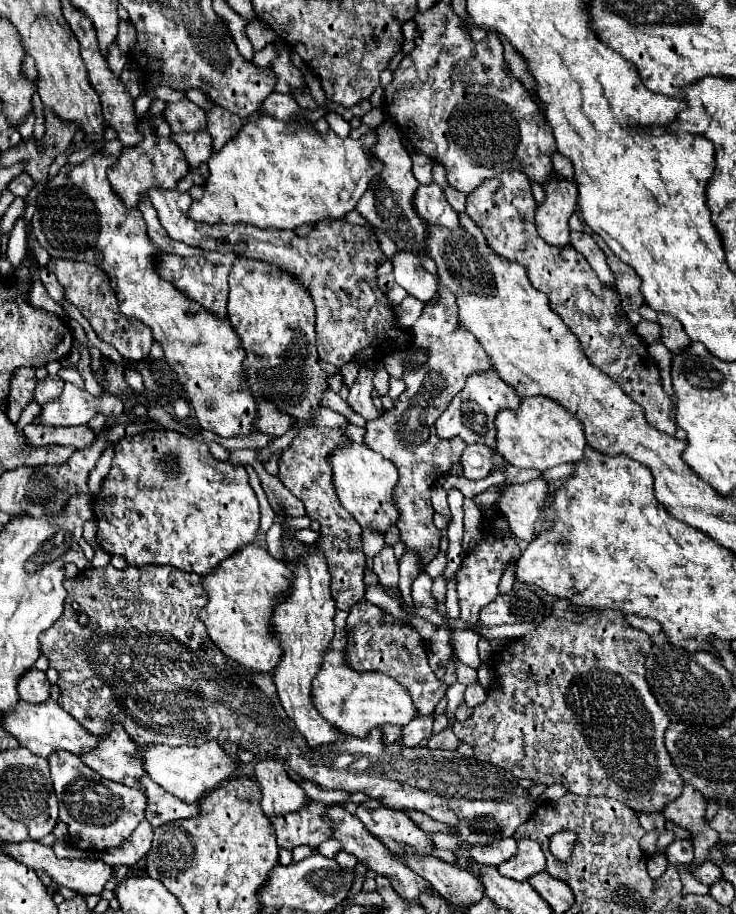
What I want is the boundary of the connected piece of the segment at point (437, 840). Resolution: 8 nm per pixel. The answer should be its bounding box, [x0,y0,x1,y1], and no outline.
[429,831,461,851]

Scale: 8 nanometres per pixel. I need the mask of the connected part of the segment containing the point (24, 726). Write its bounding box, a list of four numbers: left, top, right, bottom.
[1,699,97,757]

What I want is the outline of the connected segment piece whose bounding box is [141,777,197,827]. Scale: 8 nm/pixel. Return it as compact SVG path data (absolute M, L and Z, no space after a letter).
M149 777L141 779L145 797L147 797L147 809L145 819L151 823L151 827L159 827L163 823L193 817L197 813L197 803L183 803L175 795L161 789L155 781Z

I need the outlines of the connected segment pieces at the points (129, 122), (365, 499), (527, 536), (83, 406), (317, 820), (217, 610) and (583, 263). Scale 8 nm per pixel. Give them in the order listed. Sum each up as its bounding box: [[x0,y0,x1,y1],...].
[[61,1,141,147],[329,443,399,533],[499,479,547,541],[33,383,123,427],[271,801,331,849],[199,543,291,673],[467,171,675,435]]

